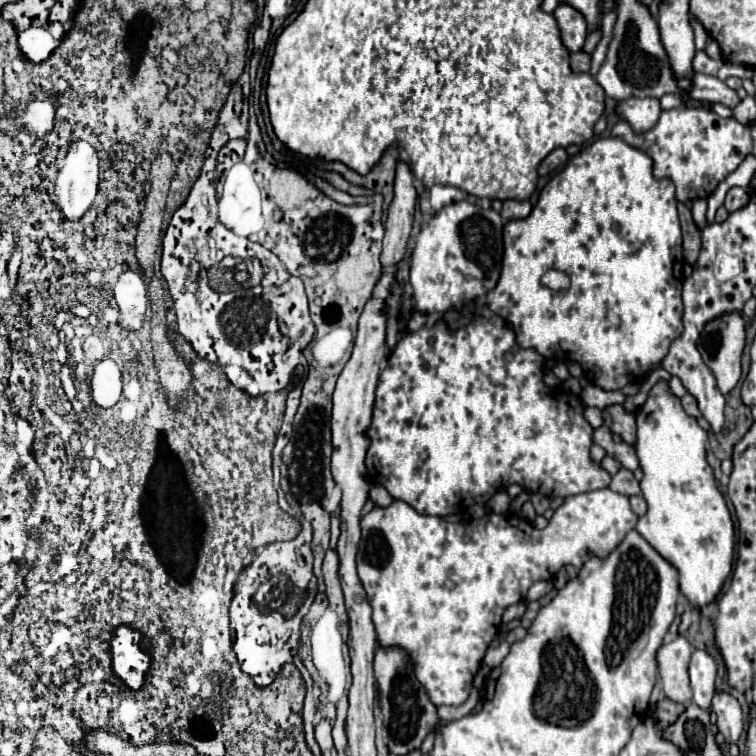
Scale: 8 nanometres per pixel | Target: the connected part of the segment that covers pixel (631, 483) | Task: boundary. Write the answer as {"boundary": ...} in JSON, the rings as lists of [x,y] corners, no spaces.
{"boundary":[[[620,468],[618,474],[612,476],[612,482],[608,486],[610,490],[618,492],[618,494],[624,494],[624,496],[634,496],[634,494],[640,494],[640,484],[638,480],[634,478],[634,474],[626,468]]]}

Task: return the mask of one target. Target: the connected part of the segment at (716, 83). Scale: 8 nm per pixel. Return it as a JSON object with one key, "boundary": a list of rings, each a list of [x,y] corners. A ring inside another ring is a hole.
{"boundary":[[[694,74],[694,86],[690,90],[690,98],[710,104],[724,104],[728,108],[736,108],[740,104],[740,98],[732,88],[728,88],[722,80],[706,74]]]}

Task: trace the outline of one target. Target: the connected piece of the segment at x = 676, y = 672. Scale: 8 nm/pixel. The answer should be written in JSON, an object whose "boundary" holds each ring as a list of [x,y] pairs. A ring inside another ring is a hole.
{"boundary":[[[678,636],[670,644],[662,644],[656,662],[662,680],[662,690],[672,702],[690,702],[692,690],[688,680],[688,662],[690,662],[692,646],[686,638]]]}

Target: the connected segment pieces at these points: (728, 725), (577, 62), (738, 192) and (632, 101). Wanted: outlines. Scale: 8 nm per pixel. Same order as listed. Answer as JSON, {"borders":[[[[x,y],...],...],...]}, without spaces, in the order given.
{"borders":[[[[716,690],[714,700],[712,700],[712,710],[718,716],[718,730],[728,742],[738,742],[742,730],[744,730],[744,720],[742,720],[742,706],[740,702],[722,690]]],[[[584,52],[570,54],[570,68],[574,72],[588,72],[590,70],[590,56]]],[[[730,188],[728,194],[726,194],[726,202],[724,202],[724,208],[728,212],[736,212],[740,208],[744,208],[748,204],[748,190],[746,188]]],[[[626,98],[614,108],[620,120],[628,122],[636,134],[650,130],[660,118],[660,104],[656,98]]]]}

